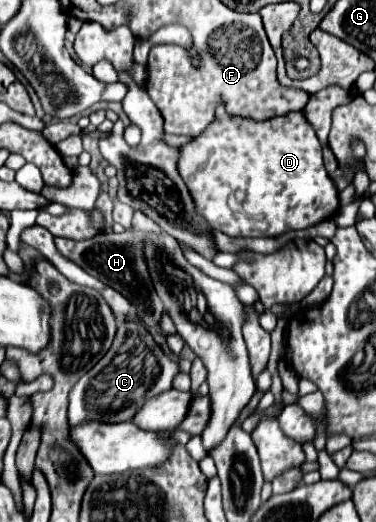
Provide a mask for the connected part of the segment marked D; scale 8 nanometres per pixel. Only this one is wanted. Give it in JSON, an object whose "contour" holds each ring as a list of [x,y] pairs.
{"contour":[[[219,105],[215,120],[208,128],[193,141],[179,147],[177,171],[185,179],[191,197],[195,197],[195,211],[199,211],[213,229],[233,239],[277,237],[287,231],[319,225],[339,213],[339,191],[325,171],[321,141],[303,111],[253,121],[239,115],[227,115],[225,107]]]}

